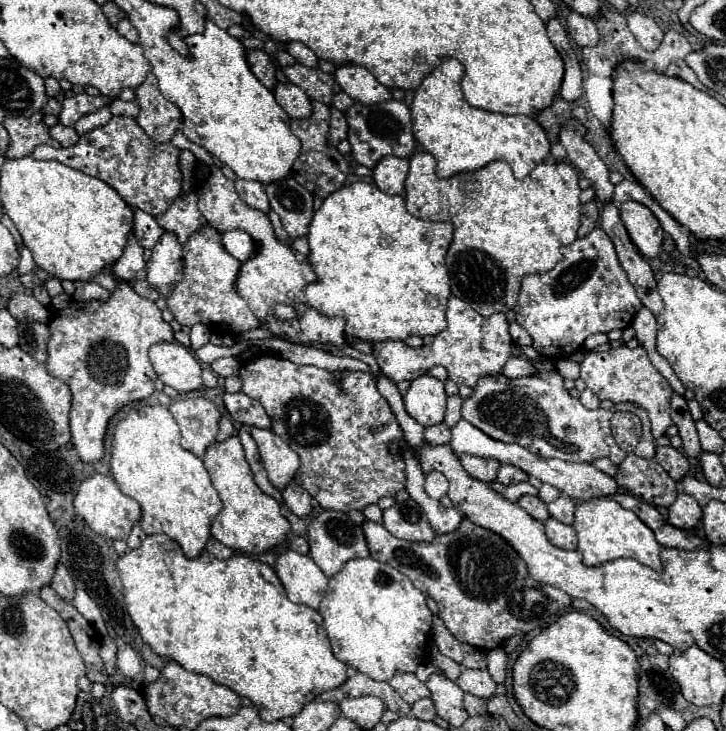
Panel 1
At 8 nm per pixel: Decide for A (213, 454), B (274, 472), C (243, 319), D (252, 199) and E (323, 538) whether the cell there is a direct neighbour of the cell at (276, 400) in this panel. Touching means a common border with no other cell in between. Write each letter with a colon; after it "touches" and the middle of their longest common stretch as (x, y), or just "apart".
A: apart
B: touches (290, 448)
C: apart
D: apart
E: touches (333, 510)

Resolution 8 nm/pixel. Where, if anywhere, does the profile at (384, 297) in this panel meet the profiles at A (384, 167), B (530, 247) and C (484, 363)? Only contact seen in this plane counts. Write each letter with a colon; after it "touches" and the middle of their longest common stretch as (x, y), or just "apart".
A: touches (382, 190)
B: touches (450, 241)
C: touches (445, 316)

